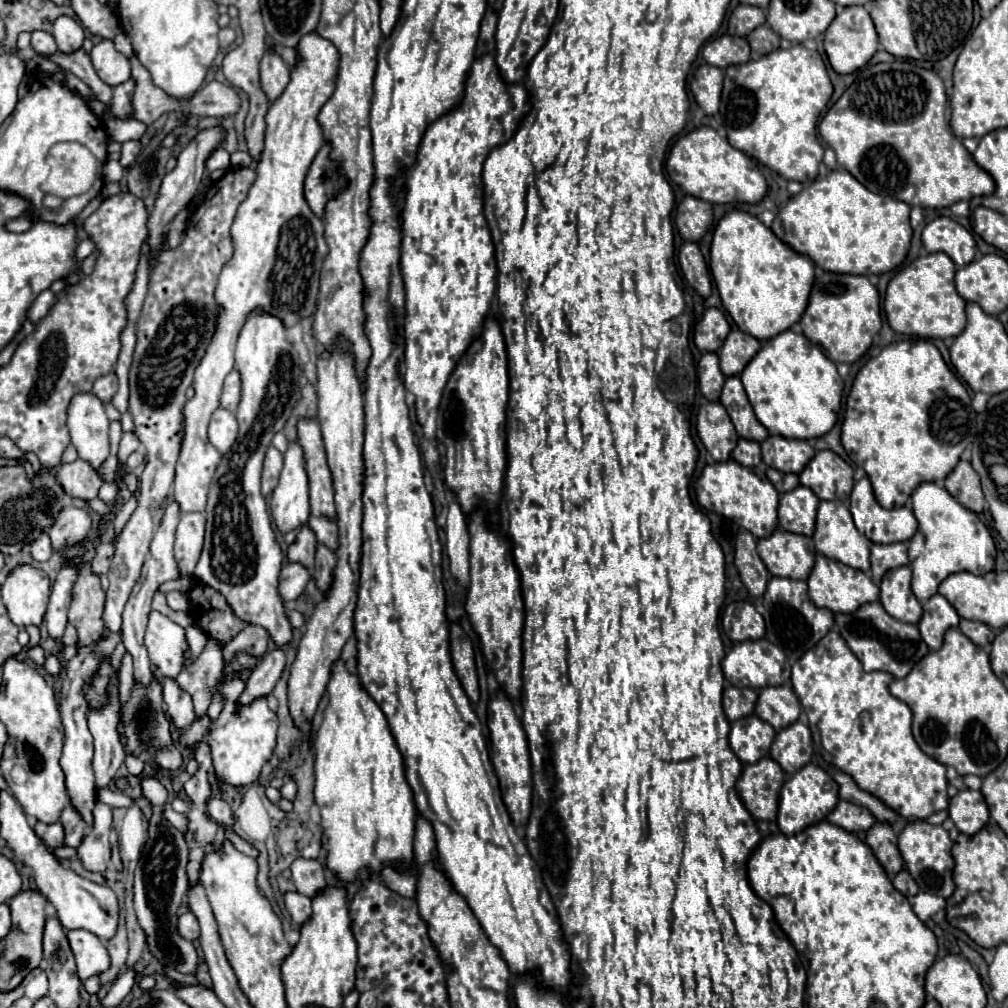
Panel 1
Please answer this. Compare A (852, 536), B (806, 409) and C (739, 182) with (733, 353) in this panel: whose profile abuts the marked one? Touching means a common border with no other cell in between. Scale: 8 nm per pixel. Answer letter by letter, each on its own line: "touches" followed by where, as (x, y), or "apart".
A: apart
B: touches (751, 359)
C: apart

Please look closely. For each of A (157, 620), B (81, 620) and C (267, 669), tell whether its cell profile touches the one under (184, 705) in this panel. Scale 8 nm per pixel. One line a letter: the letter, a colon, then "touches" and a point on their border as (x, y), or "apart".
A: touches (169, 677)
B: apart
C: apart

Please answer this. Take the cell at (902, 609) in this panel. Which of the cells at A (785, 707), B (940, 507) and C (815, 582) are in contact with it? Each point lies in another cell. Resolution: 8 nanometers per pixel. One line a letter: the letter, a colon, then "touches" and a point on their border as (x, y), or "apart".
A: apart
B: touches (910, 586)
C: touches (879, 592)

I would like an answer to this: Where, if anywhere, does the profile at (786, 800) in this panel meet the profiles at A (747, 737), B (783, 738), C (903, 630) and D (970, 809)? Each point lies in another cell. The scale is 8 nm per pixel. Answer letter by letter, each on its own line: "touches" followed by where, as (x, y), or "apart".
A: apart
B: touches (799, 768)
C: apart
D: apart

